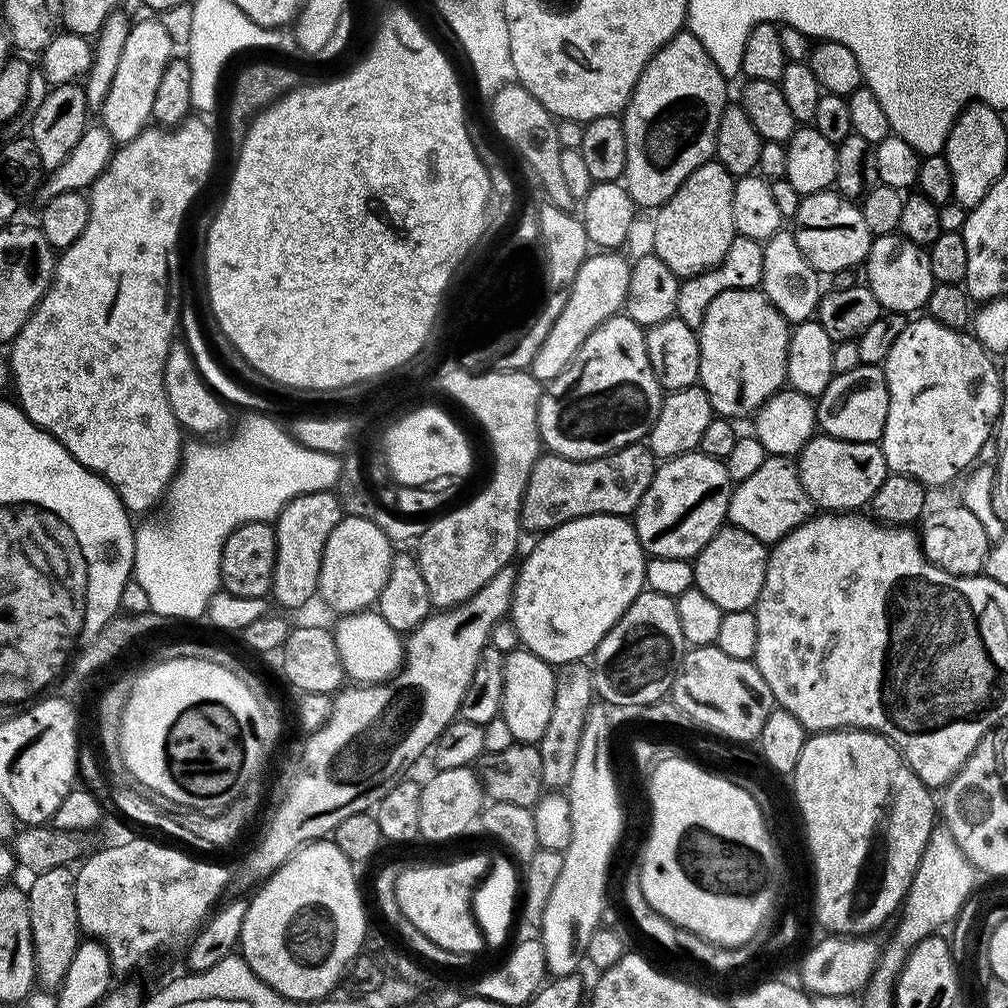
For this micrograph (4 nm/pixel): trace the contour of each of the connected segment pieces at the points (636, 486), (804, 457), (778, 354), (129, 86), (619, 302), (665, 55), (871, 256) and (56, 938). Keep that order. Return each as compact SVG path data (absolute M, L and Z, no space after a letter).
M647 443L627 444L593 460L571 460L565 456L542 454L530 470L520 523L535 534L549 532L559 524L583 516L631 517L640 504L642 494L654 478L658 461Z
M823 434L813 435L798 454L796 469L813 505L824 512L856 512L871 505L878 486L890 475L879 443L850 442Z
M726 290L710 302L704 320L699 326L700 337L700 379L699 387L706 390L715 415L733 422L740 422L743 416L751 417L774 393L785 387L788 379L786 358L790 346L790 322L768 301L763 291Z
M137 19L126 38L126 47L122 50L118 71L114 74L113 84L110 85L110 94L106 94L106 102L98 113L102 125L117 145L128 144L149 127L158 81L162 79L166 66L173 59L172 36L168 33L167 26L156 20Z
M604 250L599 254L589 255L588 259L582 262L571 288L568 289L562 314L554 318L554 326L550 326L546 342L542 342L542 346L538 346L538 354L534 354L530 369L534 379L547 382L558 378L558 374L562 374L562 370L570 366L574 354L578 354L582 342L586 342L586 338L590 338L590 334L594 334L594 330L598 330L602 322L623 309L632 270L629 261L621 256L615 251Z
M681 30L654 54L654 58L650 58L622 113L626 130L626 170L622 183L641 209L655 210L665 204L698 166L715 157L718 118L722 118L724 105L730 100L728 86L729 81L719 72L718 66L714 66L710 54L706 54L706 46L687 30Z
M901 234L875 237L868 251L866 286L878 298L881 309L903 314L916 314L927 305L932 287L936 284L930 270L930 258L921 245L907 240Z
M71 867L55 868L37 872L31 880L32 885L26 888L26 895L36 959L36 982L41 989L44 987L55 990L60 987L62 978L66 978L66 970L70 970L70 961L74 959L82 942L78 906L74 906L76 873Z

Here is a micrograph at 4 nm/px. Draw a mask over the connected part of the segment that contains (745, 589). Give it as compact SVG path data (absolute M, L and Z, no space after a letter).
M725 526L702 546L702 550L694 558L694 586L710 598L721 610L755 609L758 598L762 594L762 582L766 582L766 566L769 549L754 534L746 534L746 530L738 530Z

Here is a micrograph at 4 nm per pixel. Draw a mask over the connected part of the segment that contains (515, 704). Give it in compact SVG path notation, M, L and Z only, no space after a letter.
M521 646L505 655L500 715L506 718L506 726L510 726L510 734L514 734L517 742L539 745L542 734L546 734L550 709L554 706L555 681L553 665L547 664L527 648Z

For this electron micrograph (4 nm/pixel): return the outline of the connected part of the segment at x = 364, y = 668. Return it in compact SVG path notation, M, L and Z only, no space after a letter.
M375 610L349 612L341 615L339 619L340 621L334 624L334 631L338 642L338 654L342 654L345 677L360 686L383 684L391 681L392 677L400 671L406 655L406 644L401 633L390 630L390 625L386 623L386 618L382 618L380 613Z

